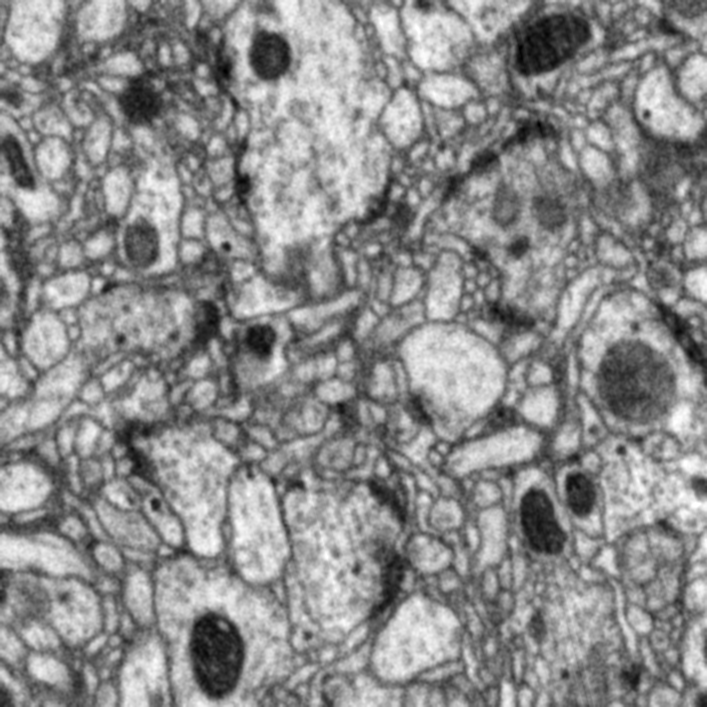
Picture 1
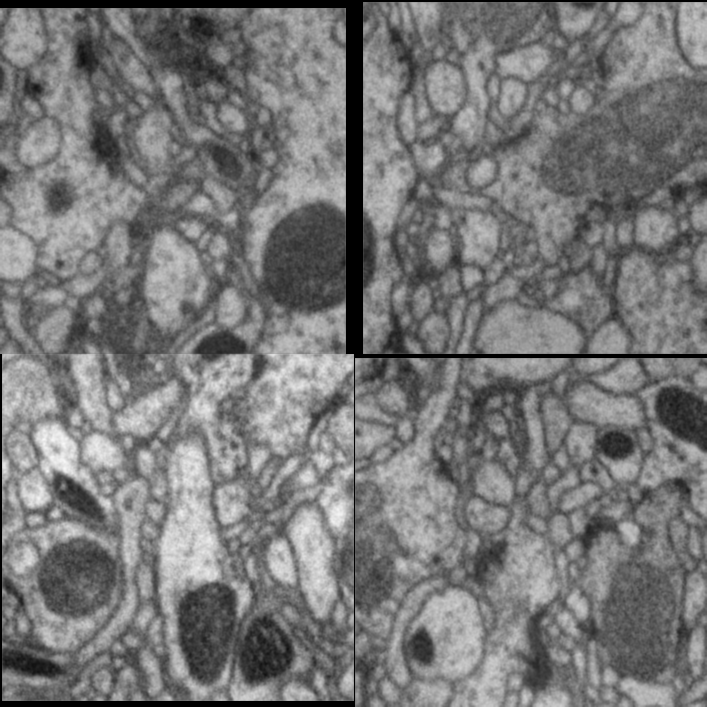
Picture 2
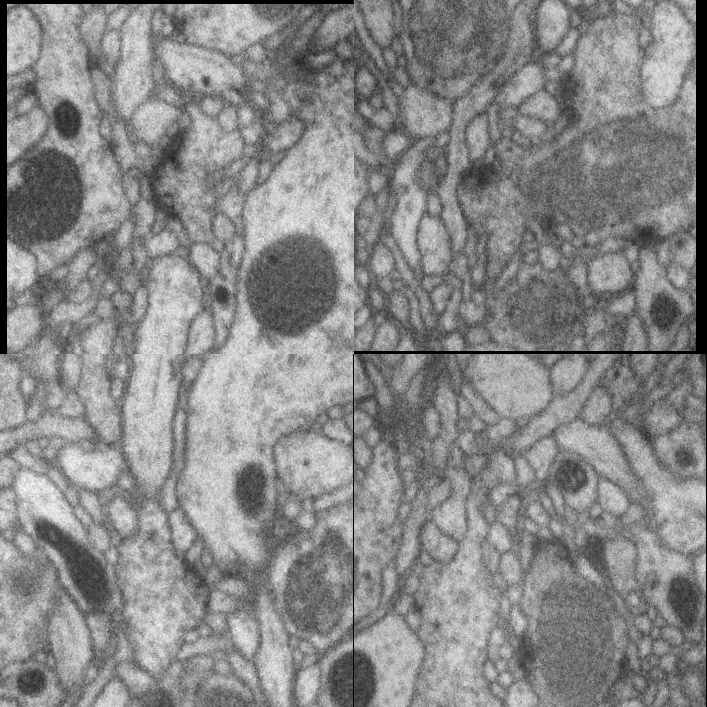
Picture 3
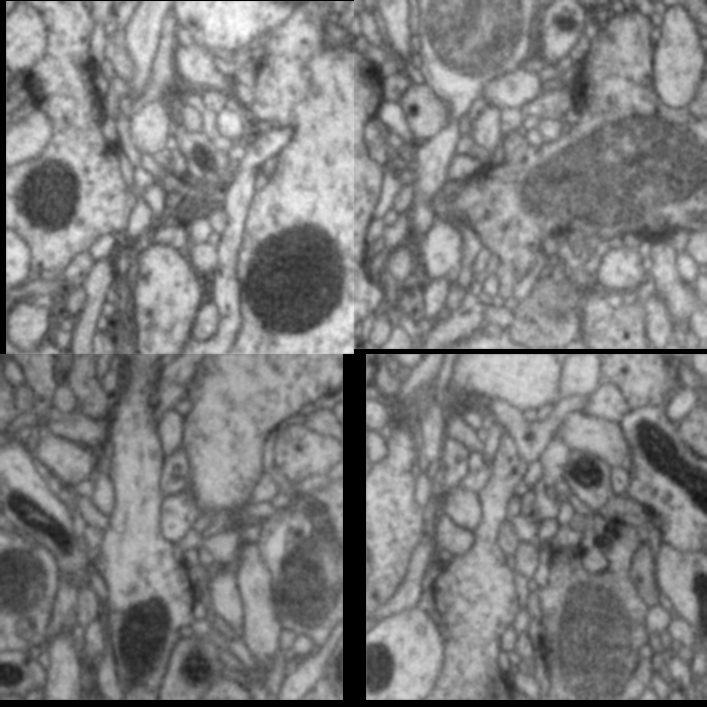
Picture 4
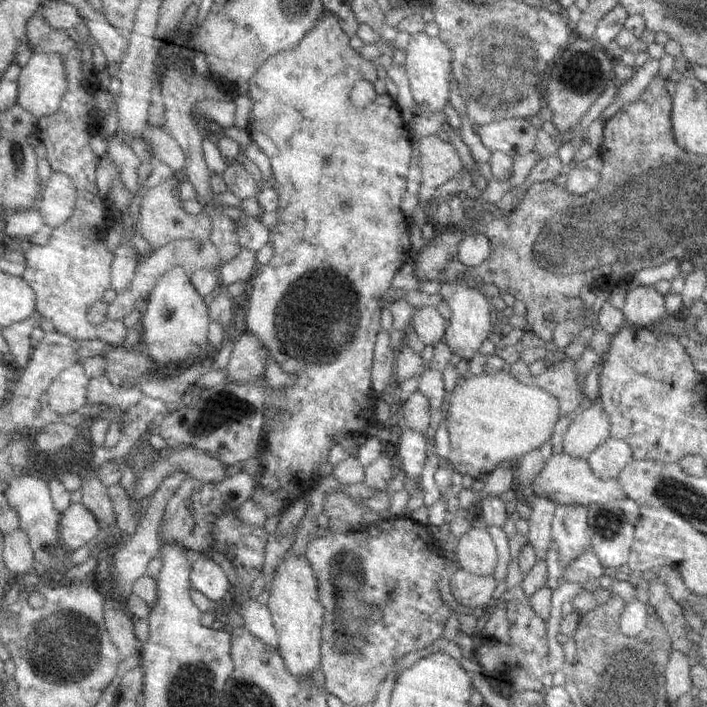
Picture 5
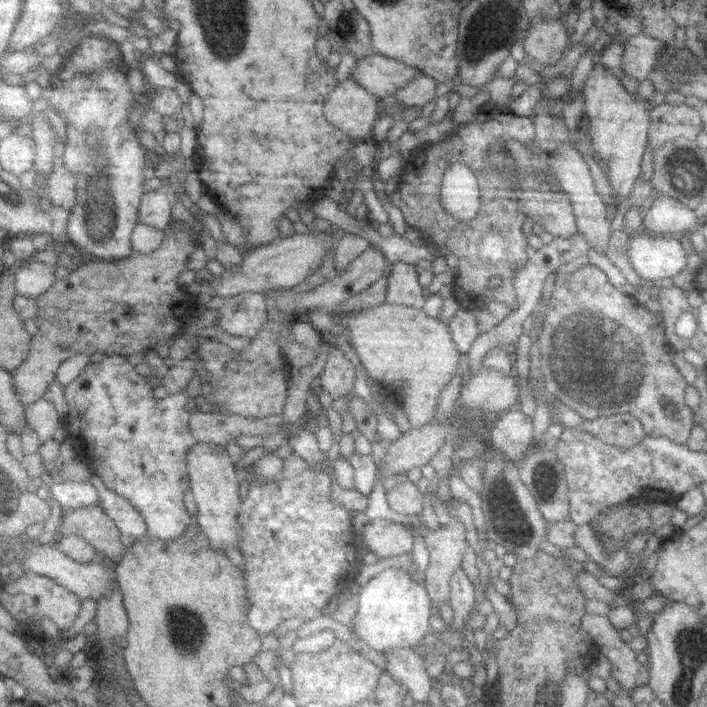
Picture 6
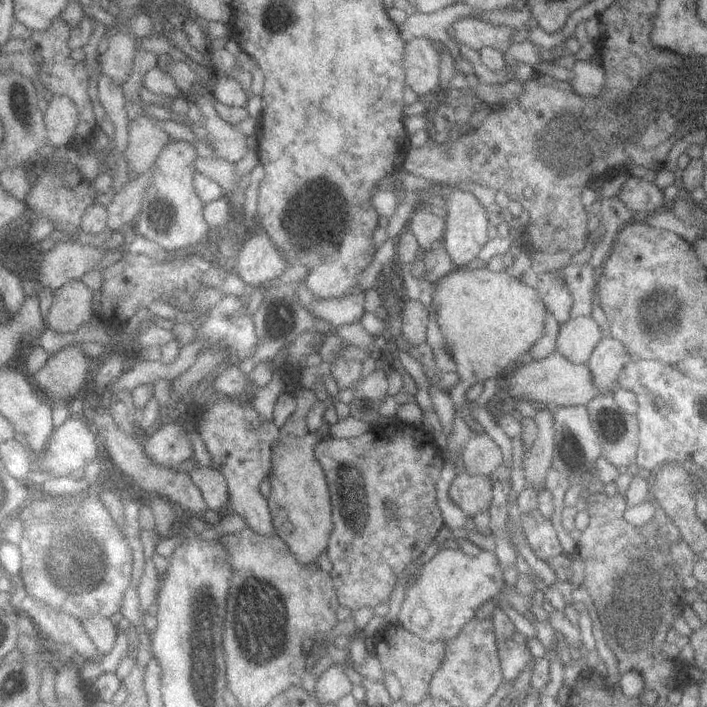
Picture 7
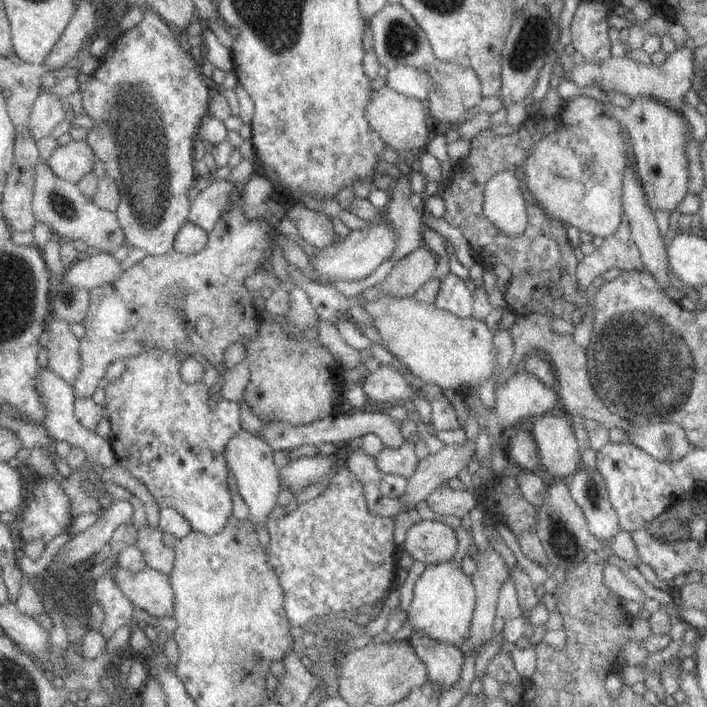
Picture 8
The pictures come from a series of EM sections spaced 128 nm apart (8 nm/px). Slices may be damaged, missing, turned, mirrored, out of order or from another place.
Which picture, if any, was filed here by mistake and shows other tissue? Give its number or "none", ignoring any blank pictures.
none

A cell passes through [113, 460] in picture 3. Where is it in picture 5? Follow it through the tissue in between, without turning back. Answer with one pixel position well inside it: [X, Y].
[78, 525]

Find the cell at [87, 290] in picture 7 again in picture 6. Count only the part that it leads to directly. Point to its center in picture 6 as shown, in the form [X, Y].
[11, 345]

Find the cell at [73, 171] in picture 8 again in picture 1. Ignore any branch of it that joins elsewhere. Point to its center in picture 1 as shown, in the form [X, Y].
[55, 156]

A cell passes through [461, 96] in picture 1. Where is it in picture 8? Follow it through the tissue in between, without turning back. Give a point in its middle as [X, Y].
[413, 83]

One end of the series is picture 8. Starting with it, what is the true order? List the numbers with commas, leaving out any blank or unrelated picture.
8, 6, 1, 7, 5, 2, 4, 3

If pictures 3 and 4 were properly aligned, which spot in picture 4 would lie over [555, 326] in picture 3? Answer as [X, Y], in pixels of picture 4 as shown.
[566, 324]

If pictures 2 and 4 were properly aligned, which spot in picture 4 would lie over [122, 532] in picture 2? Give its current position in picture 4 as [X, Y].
[65, 540]

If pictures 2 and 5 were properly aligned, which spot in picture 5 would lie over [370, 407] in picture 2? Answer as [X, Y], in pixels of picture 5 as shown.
[361, 475]

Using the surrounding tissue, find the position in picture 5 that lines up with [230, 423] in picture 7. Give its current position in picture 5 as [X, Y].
[226, 515]

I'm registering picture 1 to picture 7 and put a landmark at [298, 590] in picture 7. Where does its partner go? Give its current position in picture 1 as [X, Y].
[256, 636]

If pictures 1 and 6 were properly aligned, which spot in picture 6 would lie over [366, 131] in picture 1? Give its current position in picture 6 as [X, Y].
[321, 115]

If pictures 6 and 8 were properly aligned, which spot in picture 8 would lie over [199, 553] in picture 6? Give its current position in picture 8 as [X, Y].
[246, 556]

